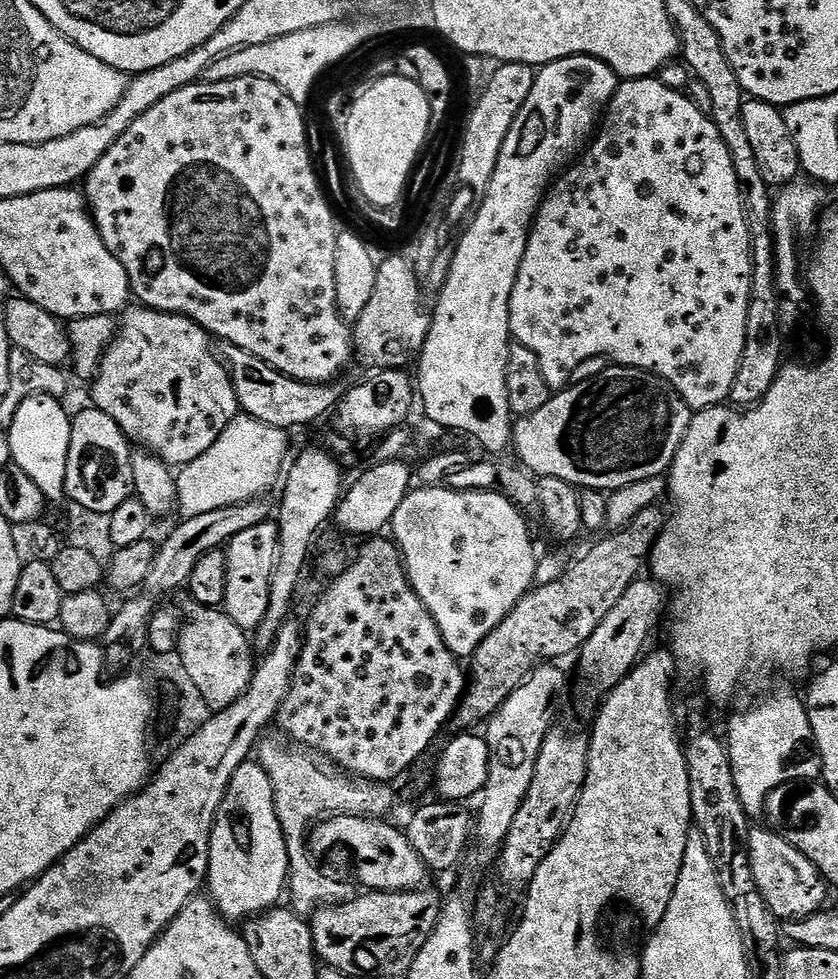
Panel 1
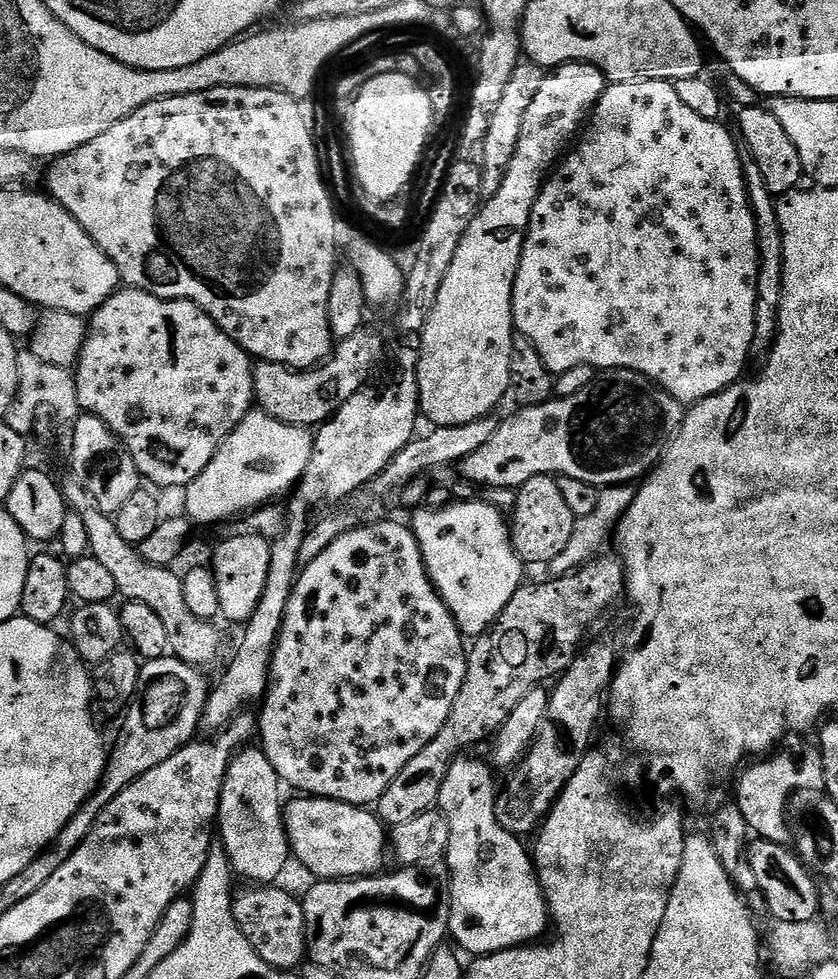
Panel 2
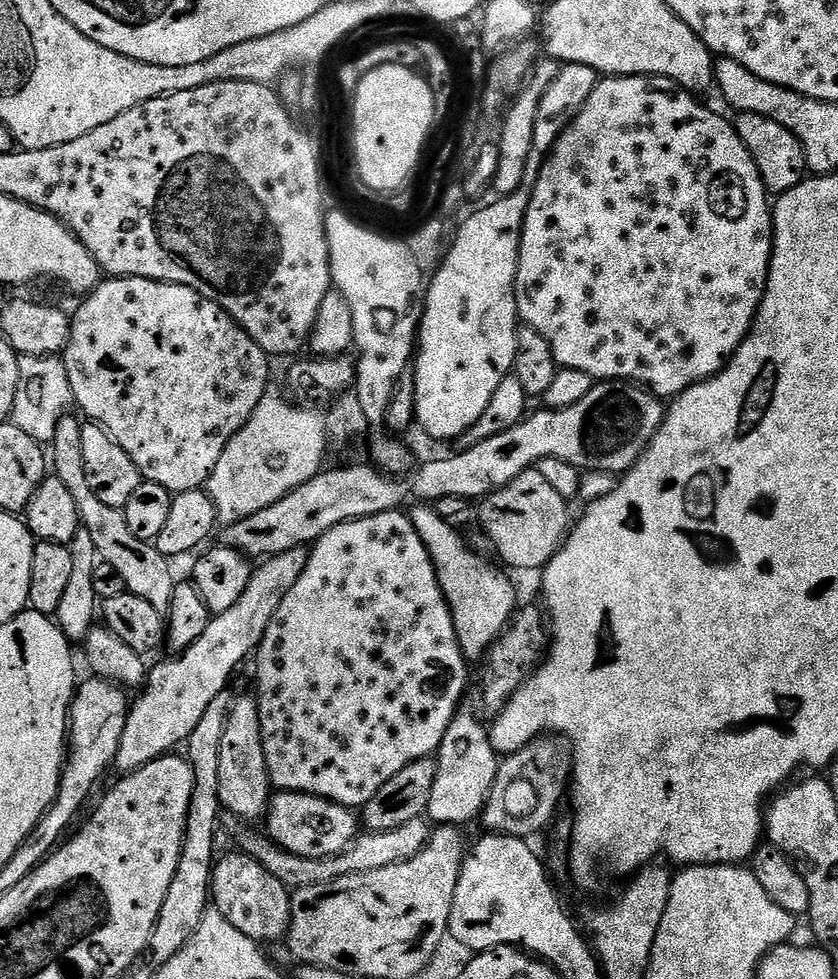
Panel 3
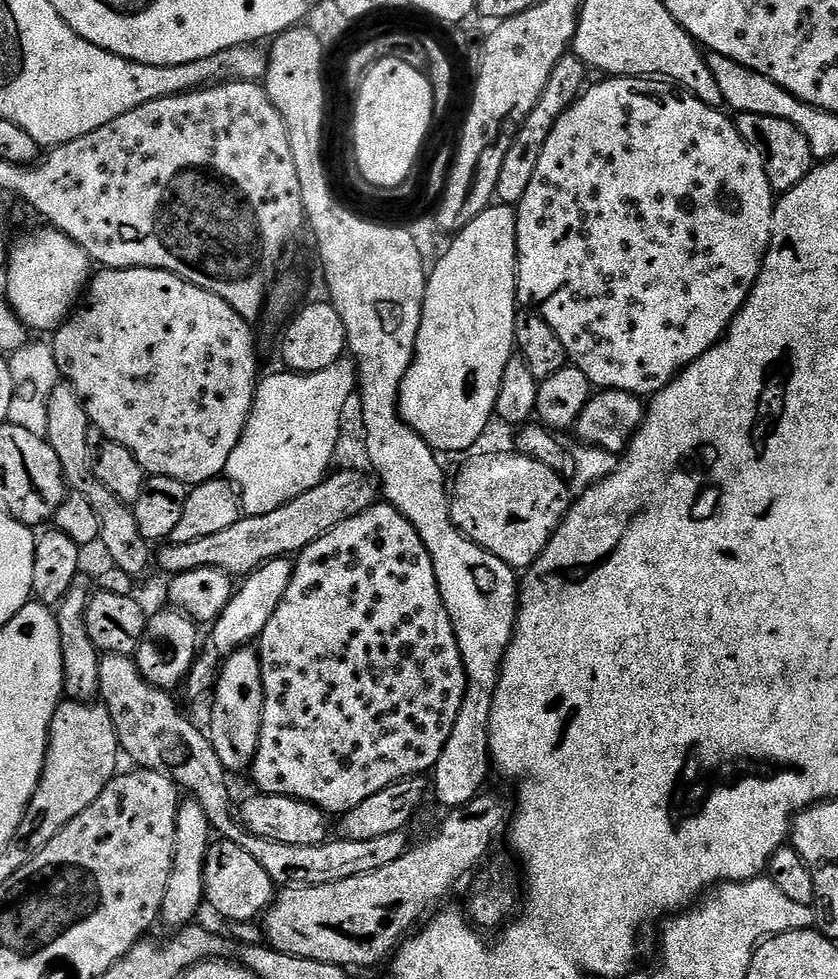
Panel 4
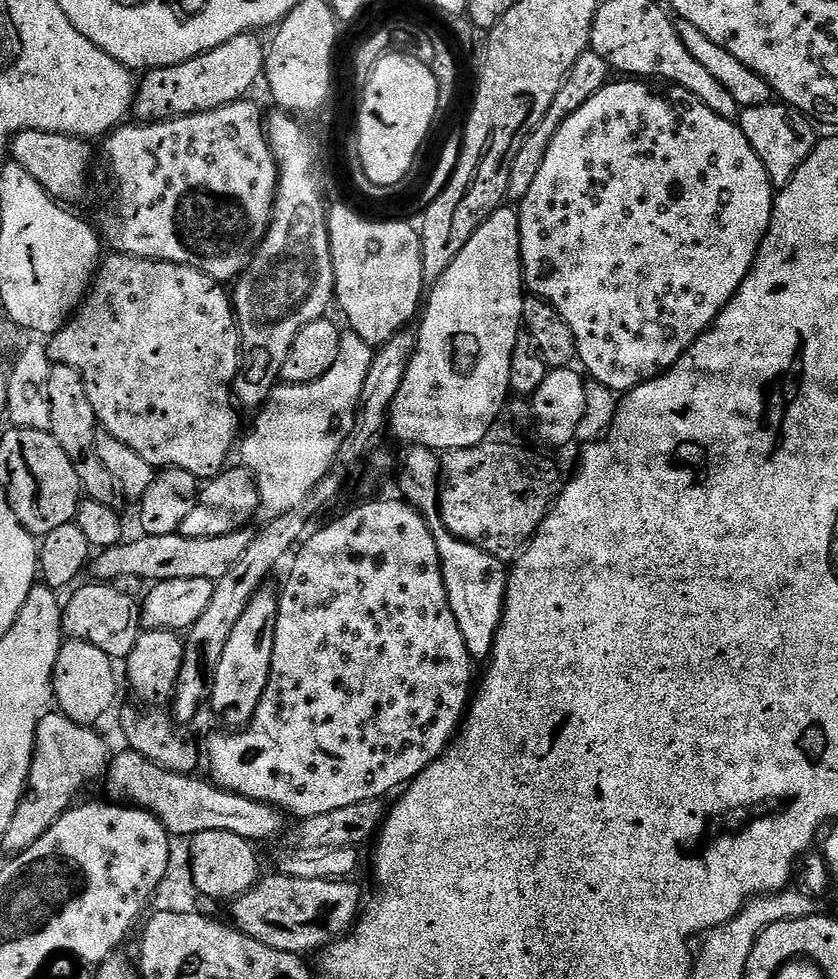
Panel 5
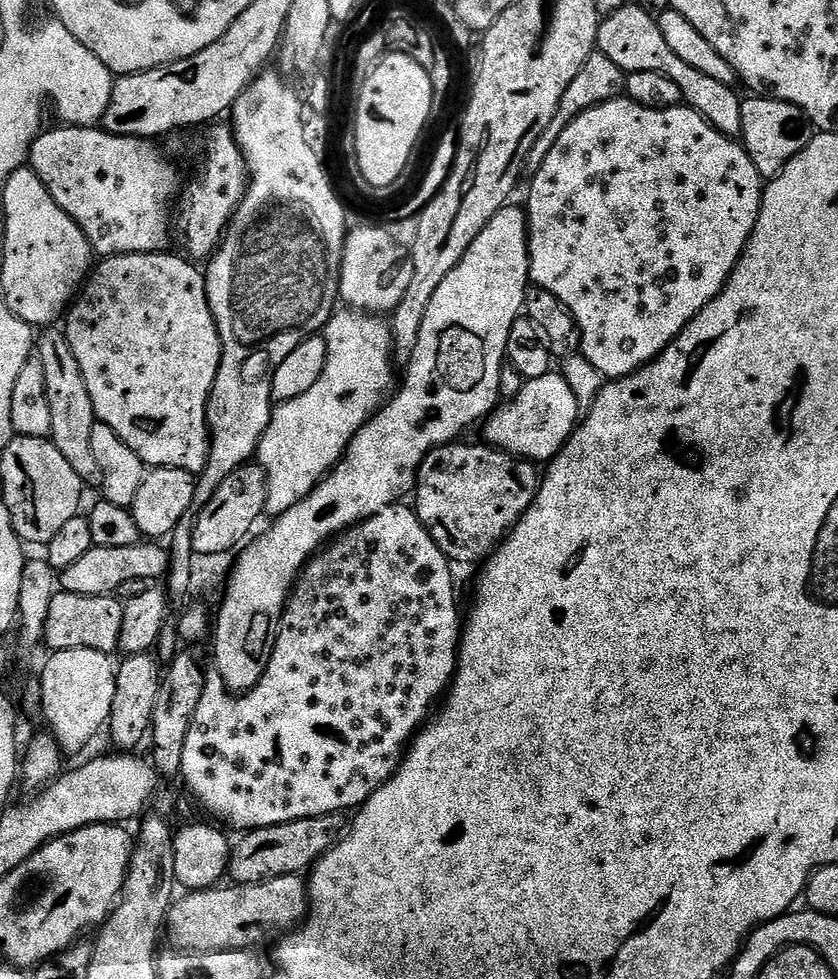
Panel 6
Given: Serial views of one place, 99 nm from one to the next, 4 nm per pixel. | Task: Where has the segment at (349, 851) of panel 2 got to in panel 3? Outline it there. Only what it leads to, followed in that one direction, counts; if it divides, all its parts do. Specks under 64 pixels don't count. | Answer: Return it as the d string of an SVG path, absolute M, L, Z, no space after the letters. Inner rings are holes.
M277 791L268 801L266 813L266 835L280 848L284 848L290 854L298 854L302 858L326 858L346 850L350 842L358 835L358 816L353 809L344 804L335 804L321 796L311 796L305 792L281 792Z

